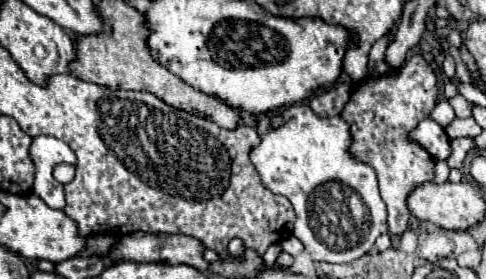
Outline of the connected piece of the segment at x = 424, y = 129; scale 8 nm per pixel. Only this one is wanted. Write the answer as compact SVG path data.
M430 118L422 120L418 124L418 128L414 128L414 132L410 132L410 140L418 142L418 144L426 144L426 150L436 160L446 160L450 154L450 140L448 140L444 128L440 128Z

